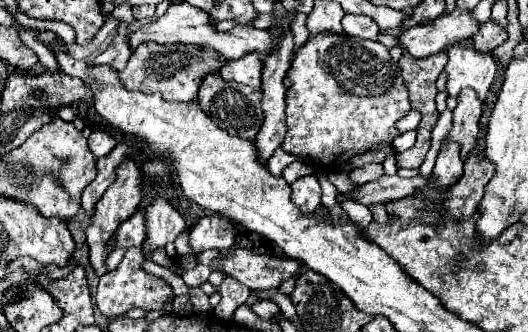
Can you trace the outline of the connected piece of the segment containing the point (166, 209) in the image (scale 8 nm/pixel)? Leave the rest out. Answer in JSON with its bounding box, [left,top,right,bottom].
[140,196,184,258]

